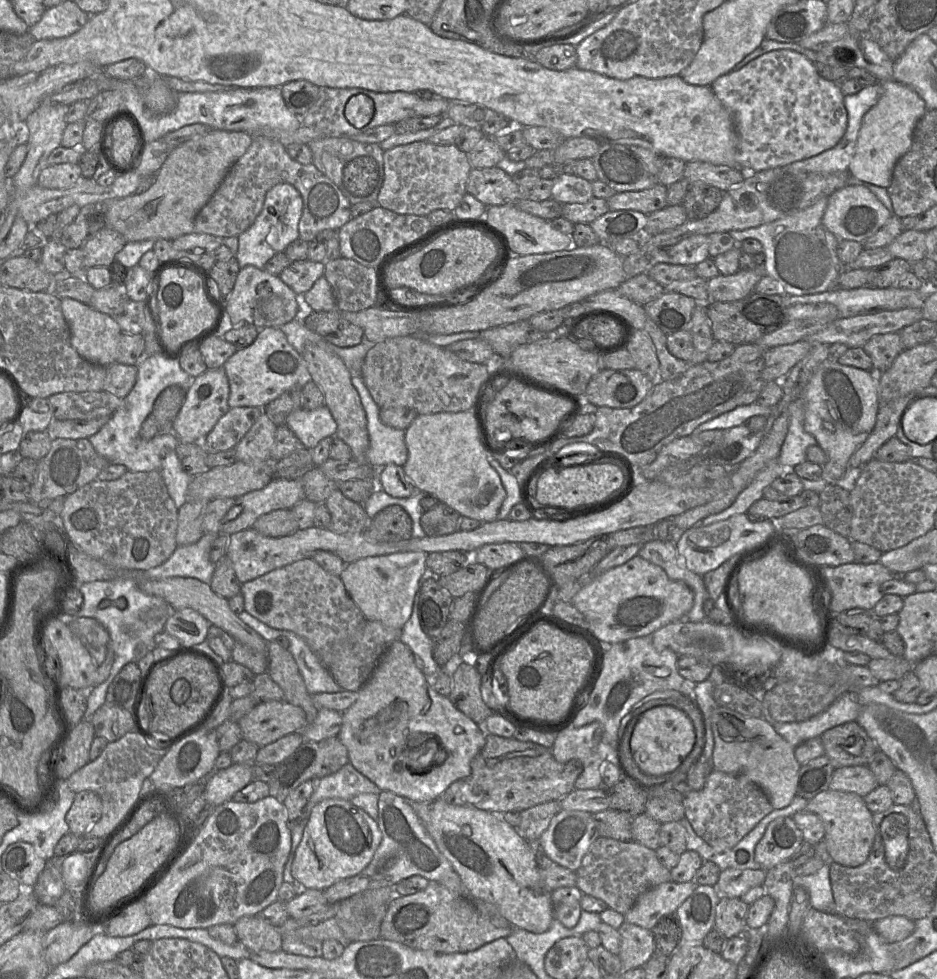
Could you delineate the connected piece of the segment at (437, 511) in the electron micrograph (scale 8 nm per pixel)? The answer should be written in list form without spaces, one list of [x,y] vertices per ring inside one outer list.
[[[443,502],[423,512],[420,524],[426,536],[438,537],[459,531],[461,516]]]

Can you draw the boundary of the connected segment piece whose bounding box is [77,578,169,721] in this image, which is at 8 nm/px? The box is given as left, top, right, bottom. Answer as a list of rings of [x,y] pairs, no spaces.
[[[132,578],[85,582],[79,585],[79,590],[83,596],[83,606],[77,615],[99,621],[109,633],[110,646],[114,652],[114,662],[107,679],[87,692],[87,708],[83,720],[91,721],[93,713],[106,702],[108,686],[121,668],[129,662],[140,660],[156,648],[155,636],[164,631],[165,622],[150,621],[148,611],[169,604],[160,597],[142,591]]]

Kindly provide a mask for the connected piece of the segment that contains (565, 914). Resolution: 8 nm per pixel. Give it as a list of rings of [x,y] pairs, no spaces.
[[[577,886],[560,887],[551,892],[554,919],[565,927],[577,925],[581,915],[580,900],[583,895]]]

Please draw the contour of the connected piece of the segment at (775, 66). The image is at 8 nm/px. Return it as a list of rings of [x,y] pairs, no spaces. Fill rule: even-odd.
[[[792,50],[765,53],[742,68],[718,77],[710,87],[732,113],[737,134],[736,161],[739,168],[744,171],[755,173],[784,167],[816,156],[834,147],[847,128],[847,111],[841,88],[821,77],[815,64],[806,56]]]

